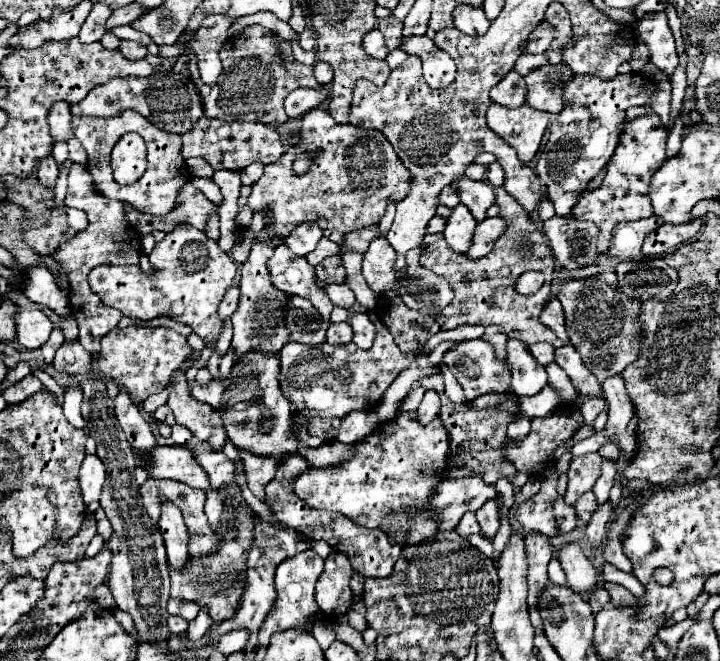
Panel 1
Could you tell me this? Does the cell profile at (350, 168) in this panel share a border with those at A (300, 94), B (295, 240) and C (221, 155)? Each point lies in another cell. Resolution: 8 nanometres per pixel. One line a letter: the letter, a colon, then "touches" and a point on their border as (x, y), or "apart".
A: touches (311, 109)
B: touches (301, 223)
C: touches (278, 158)

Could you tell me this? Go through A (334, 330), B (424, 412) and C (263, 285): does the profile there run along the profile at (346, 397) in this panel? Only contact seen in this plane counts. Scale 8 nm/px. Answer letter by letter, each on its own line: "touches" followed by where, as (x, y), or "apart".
A: touches (337, 344)
B: apart
C: touches (283, 345)

